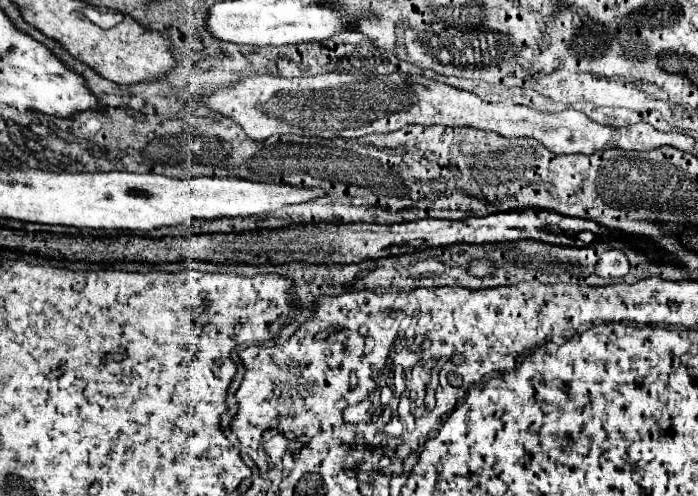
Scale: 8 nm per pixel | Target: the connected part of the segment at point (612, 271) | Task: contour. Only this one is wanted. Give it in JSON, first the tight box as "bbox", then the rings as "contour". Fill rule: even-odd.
{"bbox":[595,248,623,278],"contour":[[[611,248],[607,250],[597,266],[595,266],[595,272],[599,276],[613,276],[613,278],[623,278],[623,252],[617,250],[617,248]]]}

